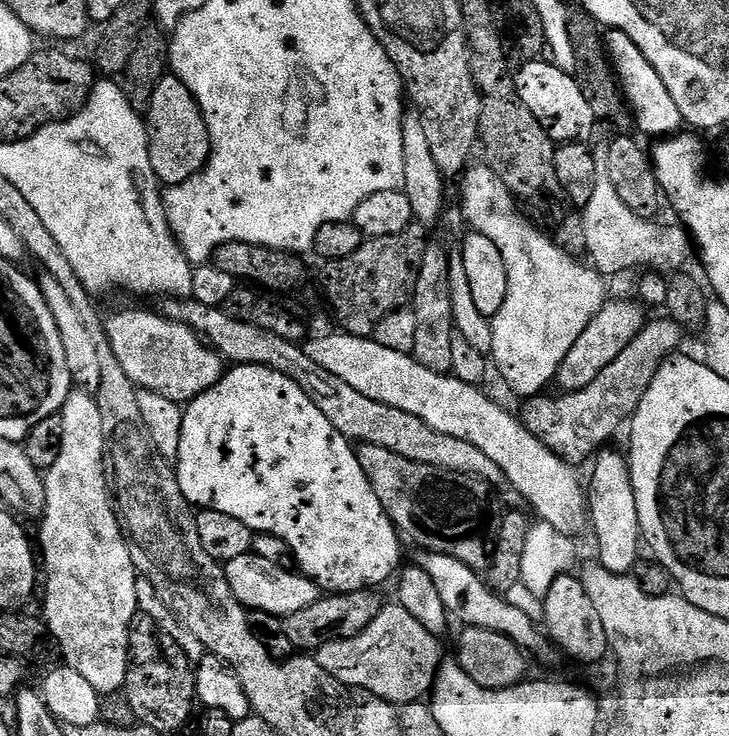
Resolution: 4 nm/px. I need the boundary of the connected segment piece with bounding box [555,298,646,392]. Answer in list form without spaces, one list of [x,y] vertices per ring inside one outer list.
[[[609,299],[602,310],[594,314],[586,330],[578,334],[578,342],[570,346],[566,358],[556,372],[555,383],[561,384],[564,392],[577,392],[590,386],[590,382],[594,382],[594,378],[598,378],[598,374],[602,374],[602,370],[606,370],[606,366],[610,366],[610,362],[614,362],[614,358],[618,358],[618,354],[622,354],[622,350],[626,350],[626,346],[630,346],[630,342],[634,342],[637,334],[644,329],[646,315],[644,316],[643,311],[645,309],[635,299]]]

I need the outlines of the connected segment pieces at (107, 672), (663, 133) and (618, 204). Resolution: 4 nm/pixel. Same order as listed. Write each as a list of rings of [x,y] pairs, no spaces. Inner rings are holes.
[[[73,390],[71,394],[66,398],[66,402],[64,403],[62,411],[59,413],[62,418],[62,454],[58,454],[58,462],[54,462],[54,466],[47,472],[44,476],[44,489],[46,490],[46,506],[44,507],[44,514],[42,519],[39,521],[40,524],[40,544],[38,540],[38,548],[42,553],[42,568],[48,571],[48,593],[44,596],[44,612],[42,611],[43,619],[46,621],[48,625],[48,631],[52,633],[52,638],[55,644],[55,647],[58,649],[59,655],[60,652],[64,655],[63,663],[67,665],[67,667],[73,668],[74,670],[78,670],[78,674],[82,674],[82,678],[86,678],[86,682],[90,682],[90,686],[94,686],[94,690],[101,694],[116,694],[123,689],[124,679],[126,678],[126,674],[128,673],[128,639],[130,638],[130,634],[132,633],[132,622],[136,619],[138,615],[138,609],[136,607],[136,581],[138,579],[138,573],[136,571],[136,567],[134,566],[134,562],[130,558],[130,550],[128,549],[128,543],[126,542],[126,538],[124,537],[124,532],[120,529],[120,519],[116,516],[116,510],[112,503],[112,493],[108,490],[108,479],[106,478],[106,474],[104,473],[104,443],[102,442],[102,413],[98,411],[98,402],[96,401],[95,395],[91,392],[86,392],[83,390]]]
[[[608,30],[603,33],[604,47],[616,74],[616,79],[623,91],[624,99],[631,111],[635,127],[641,128],[648,136],[653,138],[668,138],[679,133],[682,121],[678,114],[678,106],[674,106],[674,98],[670,98],[670,90],[666,90],[666,82],[658,78],[658,70],[646,62],[646,54],[630,42],[625,32]]]
[[[599,177],[588,196],[580,214],[586,256],[602,274],[612,276],[626,272],[636,266],[648,267],[661,274],[676,274],[693,255],[694,244],[690,234],[680,224],[660,226],[657,221],[644,220],[618,196],[607,177]]]

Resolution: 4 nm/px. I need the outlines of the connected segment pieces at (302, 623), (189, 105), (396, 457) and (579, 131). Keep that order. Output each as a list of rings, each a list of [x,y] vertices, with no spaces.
[[[379,591],[324,594],[310,606],[306,606],[306,610],[294,610],[294,614],[283,617],[286,635],[293,649],[304,654],[312,654],[324,644],[349,640],[362,634],[362,630],[366,630],[366,626],[370,626],[370,622],[374,622],[374,618],[378,618],[380,613],[382,601],[376,592]]]
[[[165,74],[158,86],[154,86],[152,97],[148,99],[146,123],[150,166],[154,166],[154,174],[161,185],[171,186],[186,182],[207,166],[212,153],[208,127],[194,94],[186,90],[179,78]]]
[[[360,444],[359,447],[356,448],[356,457],[362,466],[362,470],[366,474],[366,478],[370,482],[370,486],[374,490],[374,494],[378,494],[378,502],[382,502],[386,514],[392,520],[392,523],[396,525],[396,530],[400,533],[401,537],[408,539],[409,536],[409,538],[420,547],[420,550],[423,550],[424,552],[446,554],[450,558],[458,558],[458,562],[462,562],[471,568],[477,570],[487,569],[490,559],[490,545],[494,540],[494,516],[492,520],[492,496],[488,493],[488,488],[490,488],[489,481],[467,474],[452,472],[448,468],[438,468],[435,464],[419,464],[410,458],[402,458],[402,454],[394,454],[382,446],[374,446],[373,444]]]
[[[537,58],[521,63],[515,69],[514,75],[518,98],[524,103],[526,110],[530,110],[534,118],[538,118],[538,126],[546,130],[546,134],[553,142],[562,145],[589,139],[587,136],[591,134],[592,128],[597,127],[597,122],[594,110],[590,110],[582,90],[578,90],[578,82],[573,73],[562,70],[547,59]]]

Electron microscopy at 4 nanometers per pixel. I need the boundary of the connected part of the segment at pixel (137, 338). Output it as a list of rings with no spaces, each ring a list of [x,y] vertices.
[[[159,311],[116,312],[109,320],[107,317],[104,333],[108,335],[108,344],[114,350],[114,358],[118,358],[122,370],[126,370],[126,378],[130,378],[130,382],[134,382],[137,389],[162,394],[162,398],[170,398],[175,404],[187,405],[206,390],[213,388],[224,377],[226,371],[224,357],[209,348],[194,330],[165,319]]]

